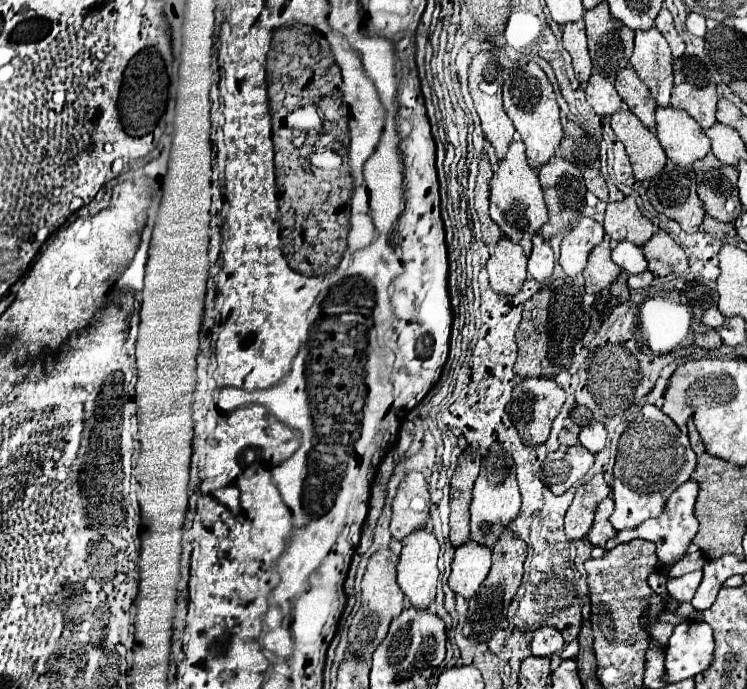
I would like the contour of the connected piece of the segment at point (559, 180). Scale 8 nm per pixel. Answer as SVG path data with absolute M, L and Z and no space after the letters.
M552 157L540 169L540 183L542 183L542 189L544 189L546 207L548 207L548 223L542 227L542 237L546 241L550 241L550 237L554 237L562 229L570 227L576 221L576 215L582 213L586 187L584 187L584 177L582 177L580 169L576 165L572 165L570 161L562 159L562 157Z

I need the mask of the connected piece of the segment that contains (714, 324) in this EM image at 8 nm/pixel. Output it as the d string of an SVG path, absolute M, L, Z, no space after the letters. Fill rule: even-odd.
M712 305L712 307L708 307L708 309L704 311L702 323L708 325L708 327L712 327L712 329L720 329L720 327L724 325L724 317L722 317L722 313L718 311L718 307Z

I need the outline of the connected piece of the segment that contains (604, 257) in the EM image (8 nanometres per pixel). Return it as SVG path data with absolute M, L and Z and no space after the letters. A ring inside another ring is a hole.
M604 235L604 241L592 249L588 257L588 265L582 275L586 279L586 293L592 293L592 295L610 287L620 275L618 265L610 259L610 237L608 235Z

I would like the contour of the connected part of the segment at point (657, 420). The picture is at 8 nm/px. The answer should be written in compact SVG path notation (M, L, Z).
M644 405L638 417L626 427L620 437L616 465L614 465L614 485L612 495L616 509L610 515L610 523L616 531L636 529L646 519L658 517L666 507L666 497L674 493L684 481L690 479L696 469L696 455L690 449L688 433L680 431L662 409L654 405Z

